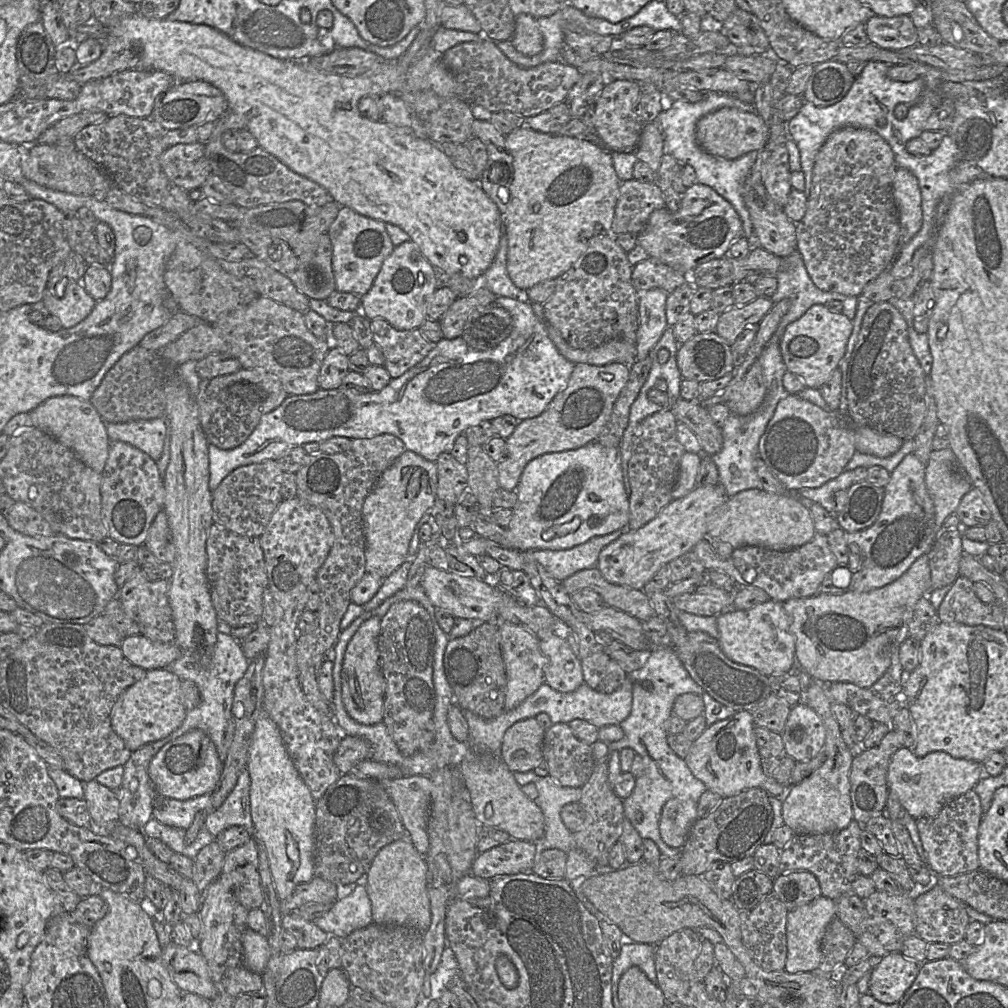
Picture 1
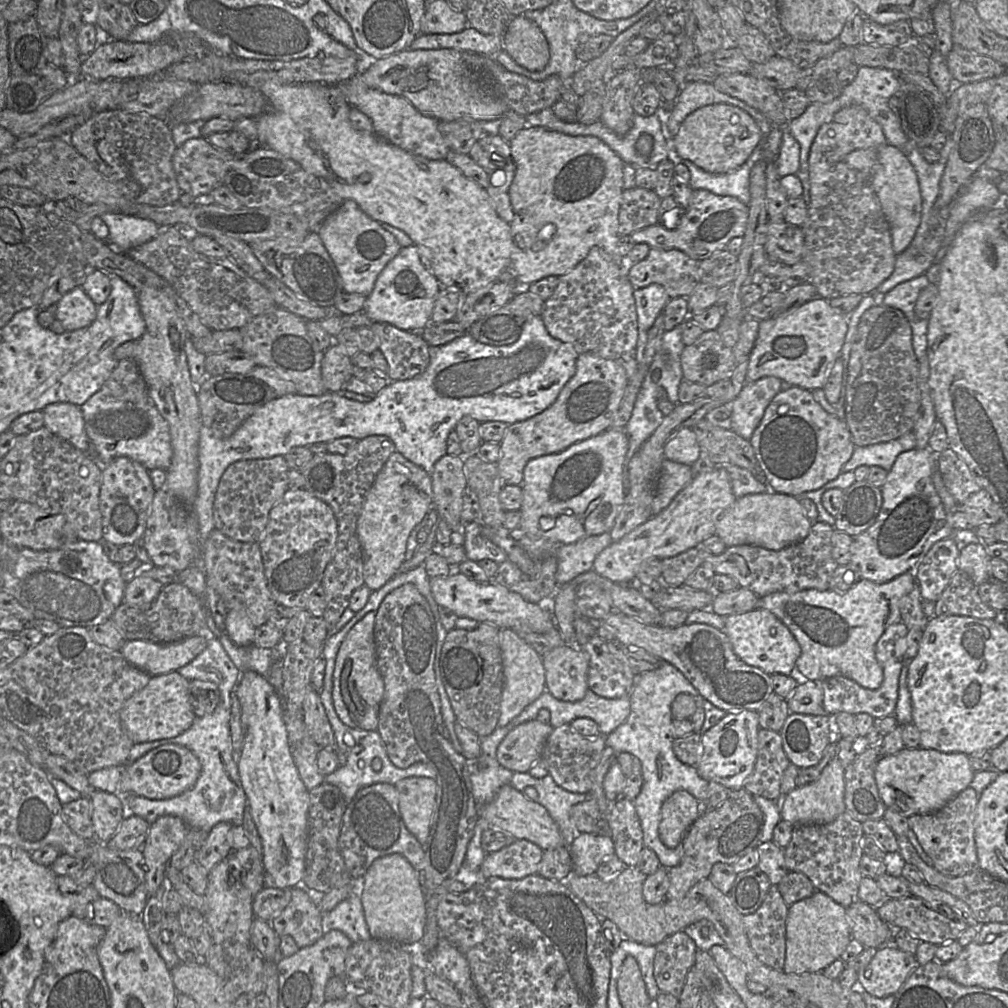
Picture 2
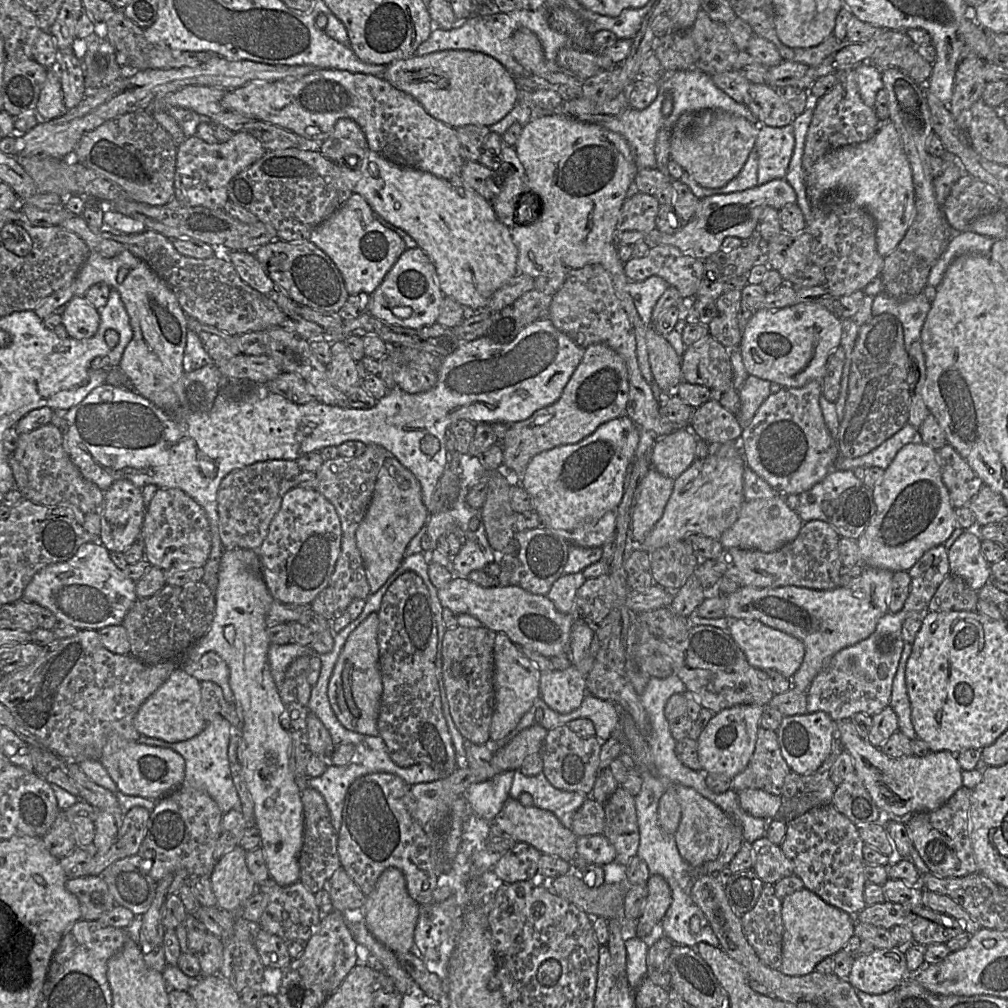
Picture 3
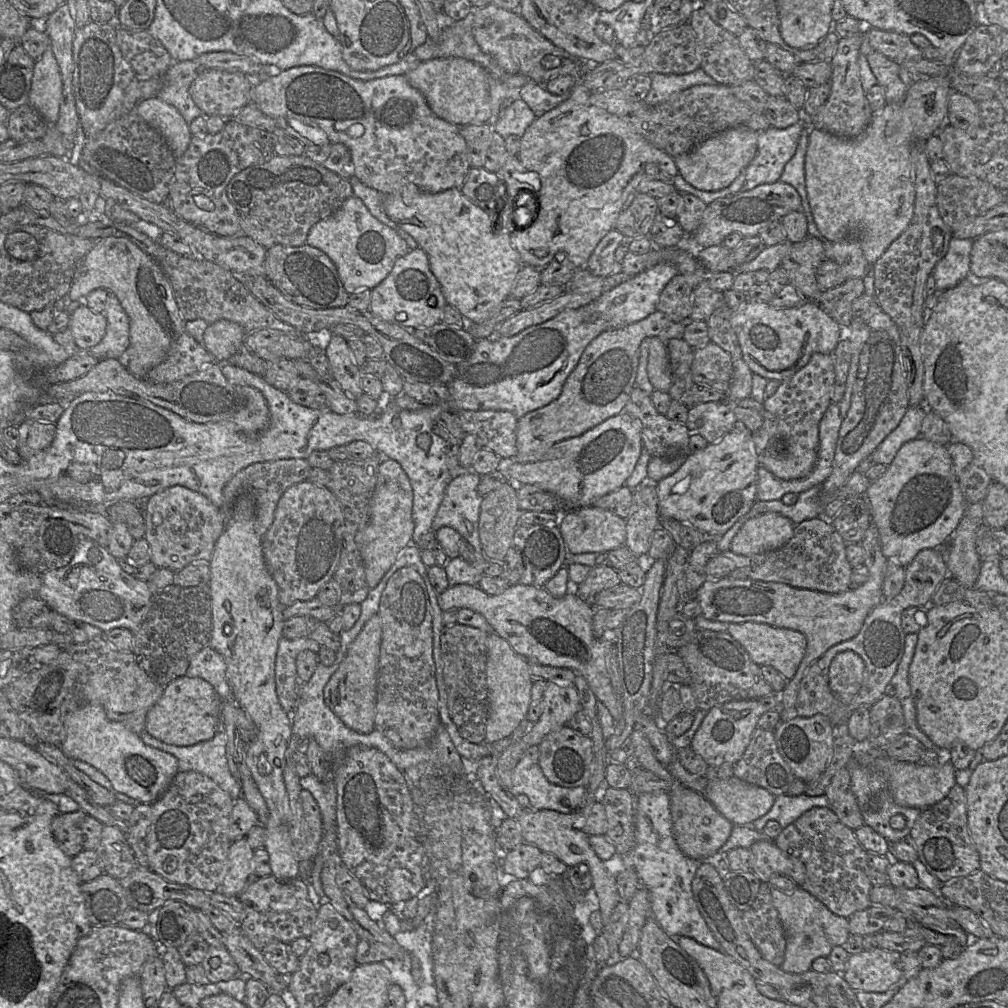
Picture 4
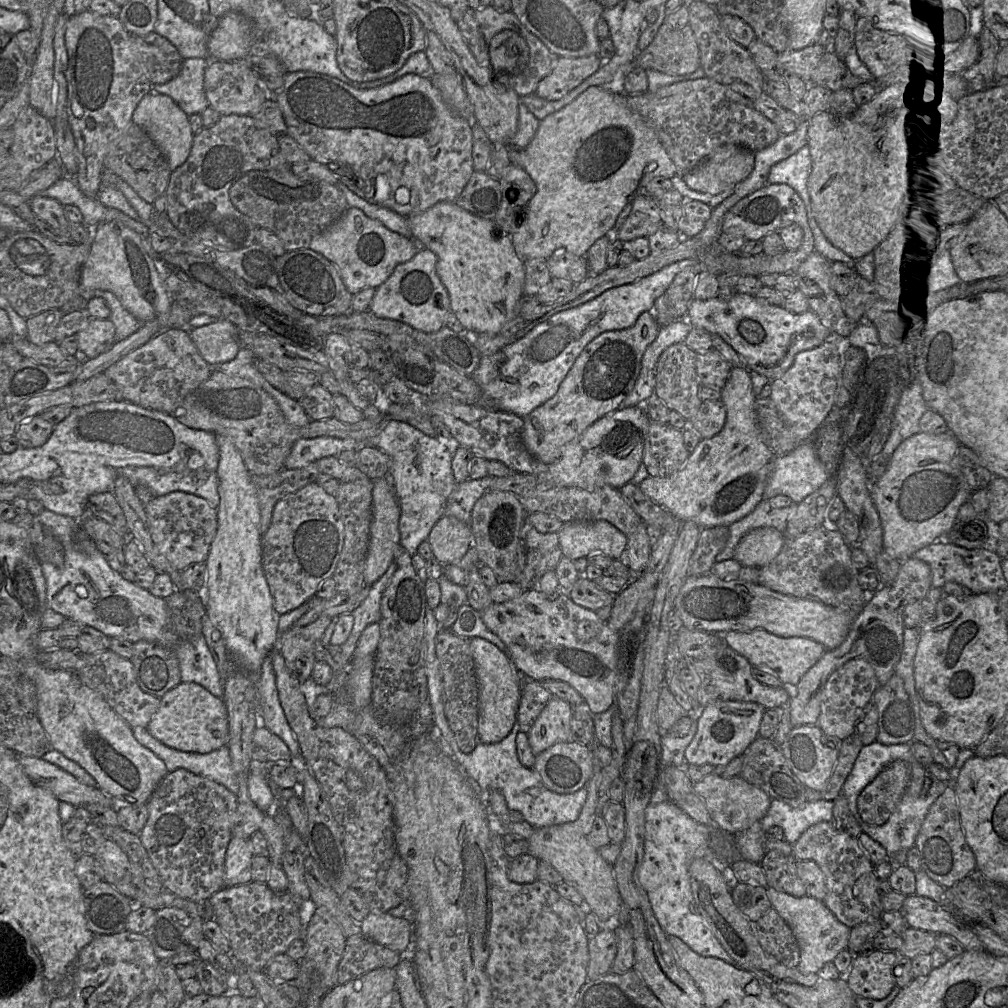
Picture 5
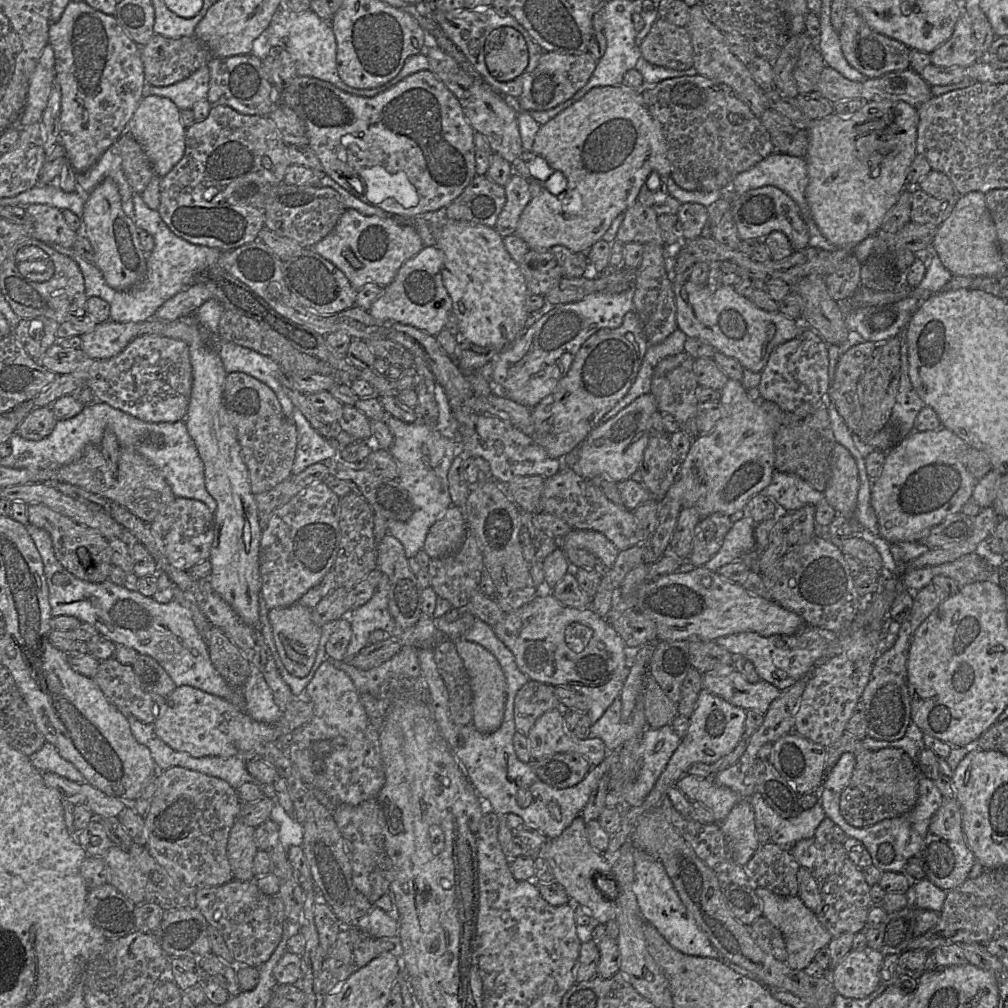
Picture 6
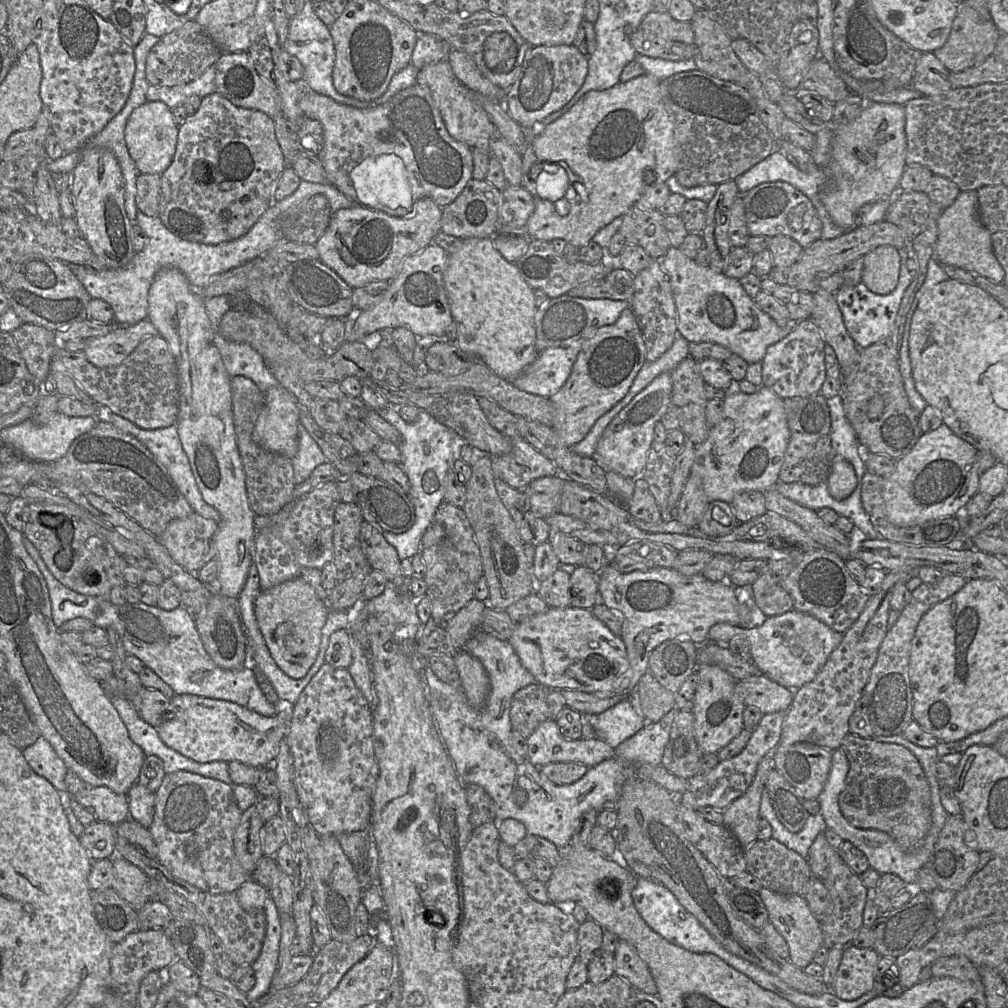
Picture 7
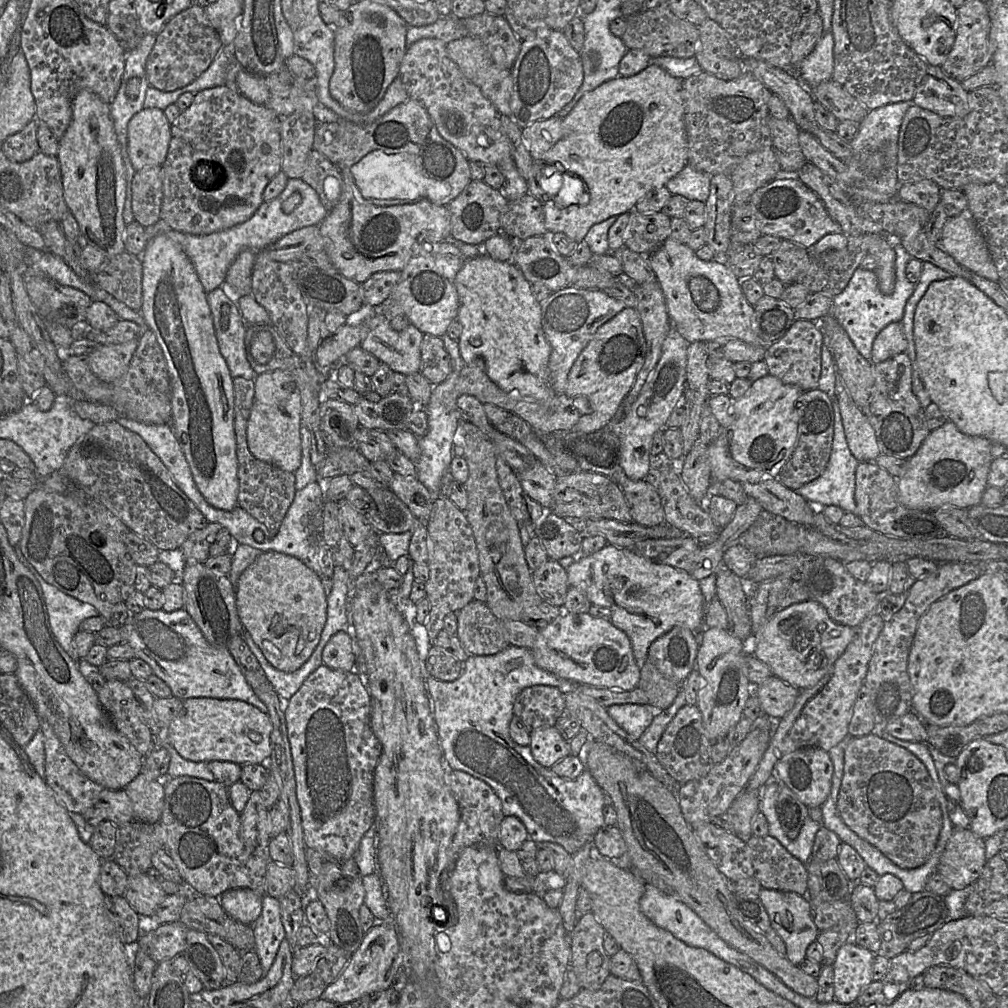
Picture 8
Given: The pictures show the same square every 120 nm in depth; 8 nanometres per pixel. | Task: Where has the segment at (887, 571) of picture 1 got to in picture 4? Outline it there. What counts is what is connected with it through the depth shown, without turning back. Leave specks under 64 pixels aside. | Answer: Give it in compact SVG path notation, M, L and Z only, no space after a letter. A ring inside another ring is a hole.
M923 437L908 441L901 446L893 461L887 466L886 472L870 483L865 496L871 510L871 523L879 532L884 557L904 568L920 551L947 544L964 517L967 506L946 445L933 443Z

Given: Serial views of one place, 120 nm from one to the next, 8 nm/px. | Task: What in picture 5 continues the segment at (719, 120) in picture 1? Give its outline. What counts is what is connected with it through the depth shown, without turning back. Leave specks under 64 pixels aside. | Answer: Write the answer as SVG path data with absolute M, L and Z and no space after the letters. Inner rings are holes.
M725 144L687 172L683 180L692 190L718 194L742 182L754 165L754 152L735 144Z

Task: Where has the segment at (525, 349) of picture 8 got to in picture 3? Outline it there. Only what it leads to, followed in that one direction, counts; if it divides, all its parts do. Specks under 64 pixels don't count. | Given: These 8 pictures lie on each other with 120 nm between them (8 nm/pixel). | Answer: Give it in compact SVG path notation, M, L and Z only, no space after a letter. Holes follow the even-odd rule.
M368 150L368 156L364 153L363 160L358 158L356 167L340 165L346 185L353 193L363 196L375 213L414 239L434 265L444 296L453 298L470 312L483 310L493 293L518 272L518 249L512 241L510 228L497 218L492 204L466 184L461 175L440 178L429 172L397 165ZM370 162L378 167L377 176L370 174Z

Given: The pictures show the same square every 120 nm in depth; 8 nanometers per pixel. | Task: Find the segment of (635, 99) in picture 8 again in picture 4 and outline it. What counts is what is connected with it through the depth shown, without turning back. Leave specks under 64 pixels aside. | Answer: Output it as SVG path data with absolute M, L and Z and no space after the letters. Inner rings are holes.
M581 81L578 82L571 90L570 97L560 104L558 107L553 110L545 113L541 116L536 116L535 120L527 127L523 136L520 139L520 150L517 155L521 164L528 170L537 172L540 181L541 188L538 194L534 197L531 203L526 205L525 210L520 210L519 217L515 216L515 223L518 227L515 228L511 232L511 243L512 246L519 252L520 257L523 261L524 265L534 266L540 271L546 267L548 263L551 262L552 259L555 259L555 254L559 251L564 251L569 260L578 268L587 268L587 262L594 249L600 242L600 240L612 229L616 229L615 224L616 221L622 211L622 207L624 202L626 201L627 196L631 192L635 192L637 190L637 186L640 181L647 177L644 172L644 165L646 163L652 162L657 164L664 172L666 172L669 176L675 177L679 174L679 170L674 162L672 156L670 156L665 151L656 148L650 142L648 142L643 136L637 133L629 124L620 119L619 117L610 114L602 108L591 105L589 103L589 97L591 95L591 91L587 89Z

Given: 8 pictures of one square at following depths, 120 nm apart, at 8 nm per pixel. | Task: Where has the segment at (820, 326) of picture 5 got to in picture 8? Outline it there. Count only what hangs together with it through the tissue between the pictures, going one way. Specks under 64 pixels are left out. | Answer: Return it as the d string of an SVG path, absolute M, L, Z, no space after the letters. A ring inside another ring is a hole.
M671 237L648 259L665 296L672 327L689 343L739 339L755 346L764 345L752 330L754 306L745 298L741 280L728 269L722 259L703 261L687 244Z

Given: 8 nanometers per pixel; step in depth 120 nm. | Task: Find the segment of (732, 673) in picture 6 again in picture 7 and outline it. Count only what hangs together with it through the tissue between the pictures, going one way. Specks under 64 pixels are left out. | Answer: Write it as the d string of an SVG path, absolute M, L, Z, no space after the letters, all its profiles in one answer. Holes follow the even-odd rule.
M761 673L737 681L735 693L745 706L755 706L763 715L787 712L794 697L794 692L789 688Z

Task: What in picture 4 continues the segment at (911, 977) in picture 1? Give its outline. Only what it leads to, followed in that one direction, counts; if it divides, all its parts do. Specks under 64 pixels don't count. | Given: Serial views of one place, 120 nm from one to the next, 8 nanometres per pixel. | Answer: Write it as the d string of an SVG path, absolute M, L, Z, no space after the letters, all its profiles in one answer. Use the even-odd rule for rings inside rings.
M882 948L862 951L859 954L849 956L842 975L854 991L886 992L902 978L902 973L899 969L900 957L901 953Z

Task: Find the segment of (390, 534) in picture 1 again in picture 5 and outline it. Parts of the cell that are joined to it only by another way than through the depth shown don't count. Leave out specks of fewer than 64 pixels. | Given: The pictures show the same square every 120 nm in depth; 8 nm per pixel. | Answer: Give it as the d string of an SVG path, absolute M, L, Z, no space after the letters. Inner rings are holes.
M388 473L382 478L373 480L372 522L364 571L366 585L375 583L387 571L390 564L394 562L396 551L400 546L399 518L400 507L394 492L394 480Z

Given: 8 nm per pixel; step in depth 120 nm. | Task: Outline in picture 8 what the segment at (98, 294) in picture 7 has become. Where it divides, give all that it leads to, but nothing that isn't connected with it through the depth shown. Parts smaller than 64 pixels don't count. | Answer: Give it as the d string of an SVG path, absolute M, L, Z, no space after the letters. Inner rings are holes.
M289 178L284 190L272 201L263 202L247 221L231 228L207 235L193 235L173 230L161 219L152 226L145 227L147 242L158 234L165 234L176 242L191 260L200 283L206 293L223 286L227 271L235 258L244 250L255 253L276 242L281 237L308 226L318 226L329 211L323 206L317 192L301 178ZM293 193L301 195L300 204L289 214L283 212L282 204Z

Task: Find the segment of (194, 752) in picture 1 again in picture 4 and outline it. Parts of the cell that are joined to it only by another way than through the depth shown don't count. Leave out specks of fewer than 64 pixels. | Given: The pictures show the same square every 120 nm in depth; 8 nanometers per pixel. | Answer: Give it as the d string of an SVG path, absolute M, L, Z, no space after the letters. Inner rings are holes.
M85 703L64 718L65 739L60 748L72 760L84 761L101 771L115 791L152 805L179 772L178 760L170 753L146 745L123 723L108 719L97 704Z

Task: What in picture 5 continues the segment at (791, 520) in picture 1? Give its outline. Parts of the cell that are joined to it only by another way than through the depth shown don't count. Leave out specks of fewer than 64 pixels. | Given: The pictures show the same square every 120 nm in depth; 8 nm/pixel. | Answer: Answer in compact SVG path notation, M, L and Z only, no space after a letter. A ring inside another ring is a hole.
M774 527L753 529L739 541L734 558L743 566L762 567L776 557L785 542L783 532Z

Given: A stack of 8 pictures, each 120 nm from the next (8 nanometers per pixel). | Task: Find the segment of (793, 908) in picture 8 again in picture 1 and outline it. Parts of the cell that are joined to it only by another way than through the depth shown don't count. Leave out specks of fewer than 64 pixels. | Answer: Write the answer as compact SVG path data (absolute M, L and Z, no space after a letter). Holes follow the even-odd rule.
M823 895L788 912L786 972L790 974L818 972L822 939L827 926L834 918L836 918L835 901Z

